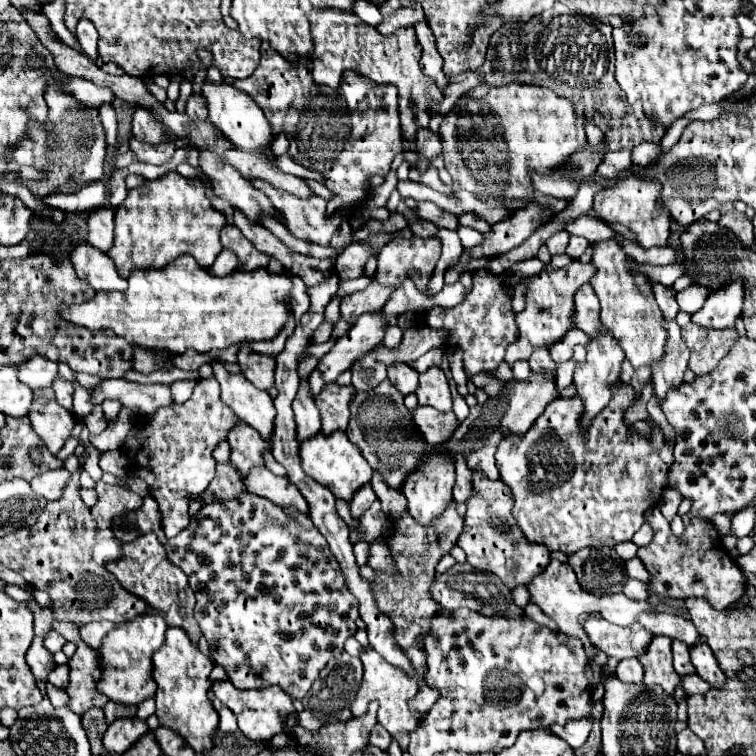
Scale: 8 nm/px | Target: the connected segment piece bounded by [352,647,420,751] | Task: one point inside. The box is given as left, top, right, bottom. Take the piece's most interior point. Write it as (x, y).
(391, 687)

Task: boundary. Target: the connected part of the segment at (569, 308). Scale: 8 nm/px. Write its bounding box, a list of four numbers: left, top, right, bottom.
[506,261,594,361]

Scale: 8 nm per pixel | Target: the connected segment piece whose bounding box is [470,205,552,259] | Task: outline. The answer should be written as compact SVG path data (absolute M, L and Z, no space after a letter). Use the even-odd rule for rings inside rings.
M528 205L526 209L518 211L512 219L494 225L490 233L484 235L484 241L470 249L470 257L474 259L494 257L518 247L528 235L532 235L538 229L538 221L544 215L552 215L552 213L542 209L540 205Z

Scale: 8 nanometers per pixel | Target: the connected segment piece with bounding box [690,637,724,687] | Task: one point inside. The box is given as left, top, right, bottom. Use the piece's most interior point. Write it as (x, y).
(704, 661)

